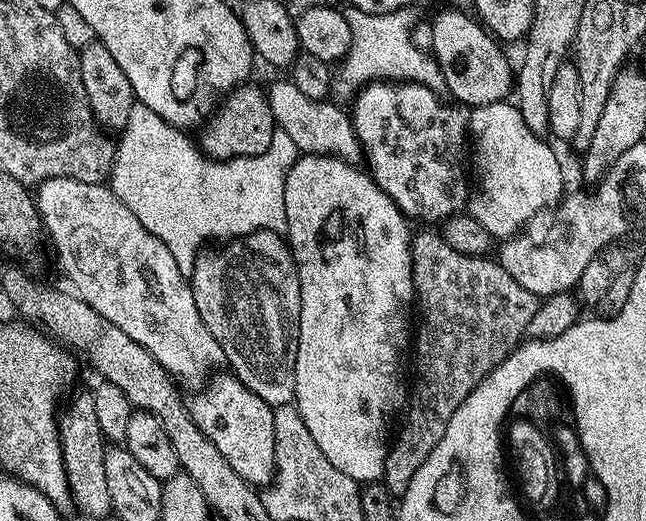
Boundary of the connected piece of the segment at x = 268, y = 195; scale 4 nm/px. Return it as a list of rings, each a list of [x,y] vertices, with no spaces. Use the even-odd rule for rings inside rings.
[[[137,102],[126,118],[126,126],[119,129],[120,140],[115,141],[116,157],[112,163],[110,187],[154,238],[166,242],[166,250],[174,254],[178,270],[191,273],[196,257],[207,240],[227,242],[233,238],[248,236],[265,228],[271,232],[287,233],[286,222],[286,174],[294,166],[298,149],[290,134],[277,131],[268,149],[257,156],[235,156],[233,160],[213,160],[204,155],[187,131],[175,128],[170,122],[158,118],[150,106]]]

